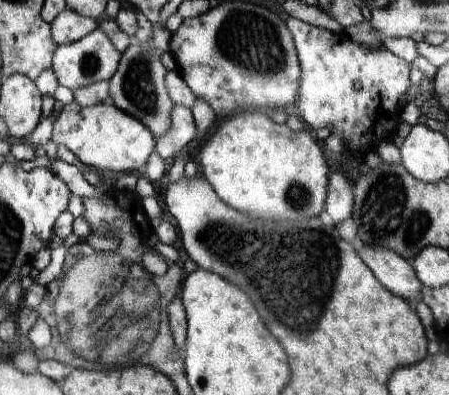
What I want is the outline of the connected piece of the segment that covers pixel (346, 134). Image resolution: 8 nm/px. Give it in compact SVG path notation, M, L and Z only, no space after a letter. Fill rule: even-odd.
M289 16L289 18L288 18L288 19L287 19L287 20L286 20L286 24L287 24L287 25L288 25L288 28L289 28L289 29L290 29L290 32L291 32L291 33L292 33L292 36L293 36L293 41L294 41L294 44L295 44L295 45L296 45L296 50L297 50L297 53L298 53L298 58L299 58L299 61L300 61L300 66L301 66L301 71L302 71L302 72L301 72L301 77L300 77L300 88L299 88L299 91L298 91L298 97L297 97L297 101L296 101L296 103L295 103L295 106L294 106L294 109L293 109L293 112L294 112L294 113L296 113L296 114L297 114L297 117L299 117L299 119L300 119L300 120L301 120L301 121L302 121L302 123L303 123L303 124L304 124L304 125L305 125L305 126L306 126L306 125L307 125L307 126L308 126L308 127L311 127L311 129L316 129L316 130L318 130L318 131L319 131L319 130L320 130L320 129L323 129L323 128L327 128L327 129L328 129L328 131L329 131L329 132L330 132L330 135L331 135L331 134L332 134L332 133L333 133L333 135L337 135L337 137L339 137L339 139L341 139L341 143L342 143L342 152L341 152L341 153L342 153L342 154L343 154L343 157L344 157L344 159L347 159L347 160L351 160L351 161L357 161L357 162L359 162L359 163L360 163L360 166L359 166L359 167L358 167L358 168L357 168L357 172L354 172L354 173L352 173L352 172L351 172L351 173L350 173L350 172L348 172L348 175L350 175L350 176L351 176L351 177L353 177L353 176L354 176L354 175L356 175L356 174L357 174L357 173L358 173L358 172L361 172L361 171L362 171L362 170L365 170L365 169L366 169L366 167L365 167L365 166L364 166L364 160L363 160L363 158L364 158L364 157L365 157L365 154L366 154L366 153L369 153L369 151L373 151L373 150L375 150L375 151L376 151L376 152L377 152L377 147L379 147L379 145L381 145L381 143L383 143L383 141L386 141L386 140L388 140L388 141L389 141L389 140L390 140L390 139L391 139L391 140L392 140L392 139L393 139L393 135L395 135L395 130L396 130L396 129L397 129L397 126L398 126L398 125L399 125L399 124L400 124L400 123L401 123L401 119L400 119L400 118L399 118L399 115L400 115L400 113L401 113L401 110L402 110L402 109L403 109L403 107L405 107L405 105L404 105L404 102L405 102L405 101L406 101L406 96L407 96L407 95L408 95L408 89L409 89L409 86L410 86L410 80L409 80L409 70L410 70L410 67L411 67L411 65L410 65L410 64L408 64L408 63L407 63L407 62L406 62L406 61L405 61L405 60L403 60L403 58L400 58L400 57L398 57L398 56L395 56L395 54L393 54L393 53L391 53L391 52L389 52L389 50L387 50L387 48L386 48L386 47L385 47L385 46L384 46L384 44L383 44L383 46L379 46L379 47L378 47L378 48L368 48L368 47L367 47L367 46L364 46L364 45L363 45L363 44L360 44L360 43L359 43L359 42L354 42L354 41L353 41L353 40L352 40L352 39L351 39L351 38L350 38L350 37L349 37L349 36L346 36L346 35L345 35L345 33L343 33L343 32L338 32L338 33L337 33L337 32L333 32L333 31L330 31L330 30L327 30L327 29L325 29L325 28L321 28L321 27L320 27L320 26L315 26L315 25L312 25L312 24L309 24L309 23L307 23L307 22L303 22L303 21L302 21L302 20L299 20L299 19L298 19L298 18L295 18L295 17L293 17L293 16ZM355 81L359 81L359 83L361 83L361 88L360 88L360 89L359 89L359 90L355 90L355 89L354 89L354 88L353 88L353 83L355 83Z

